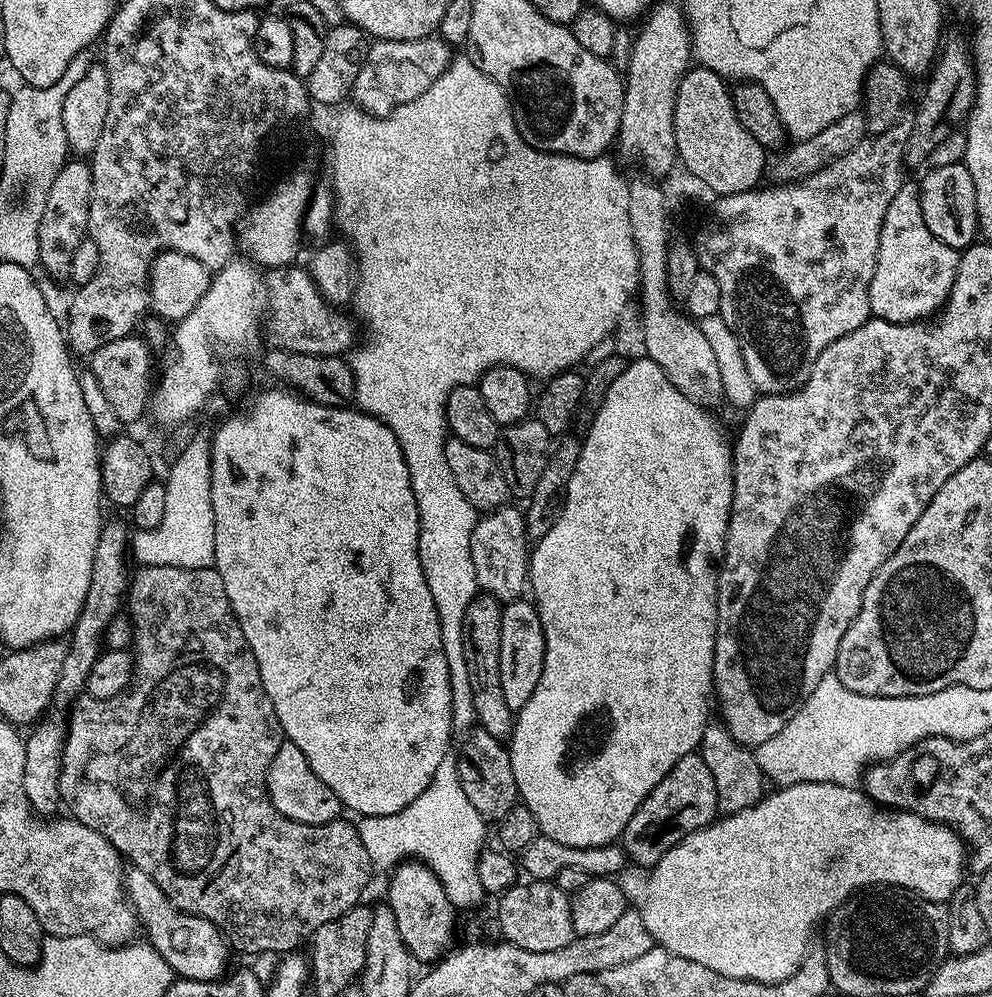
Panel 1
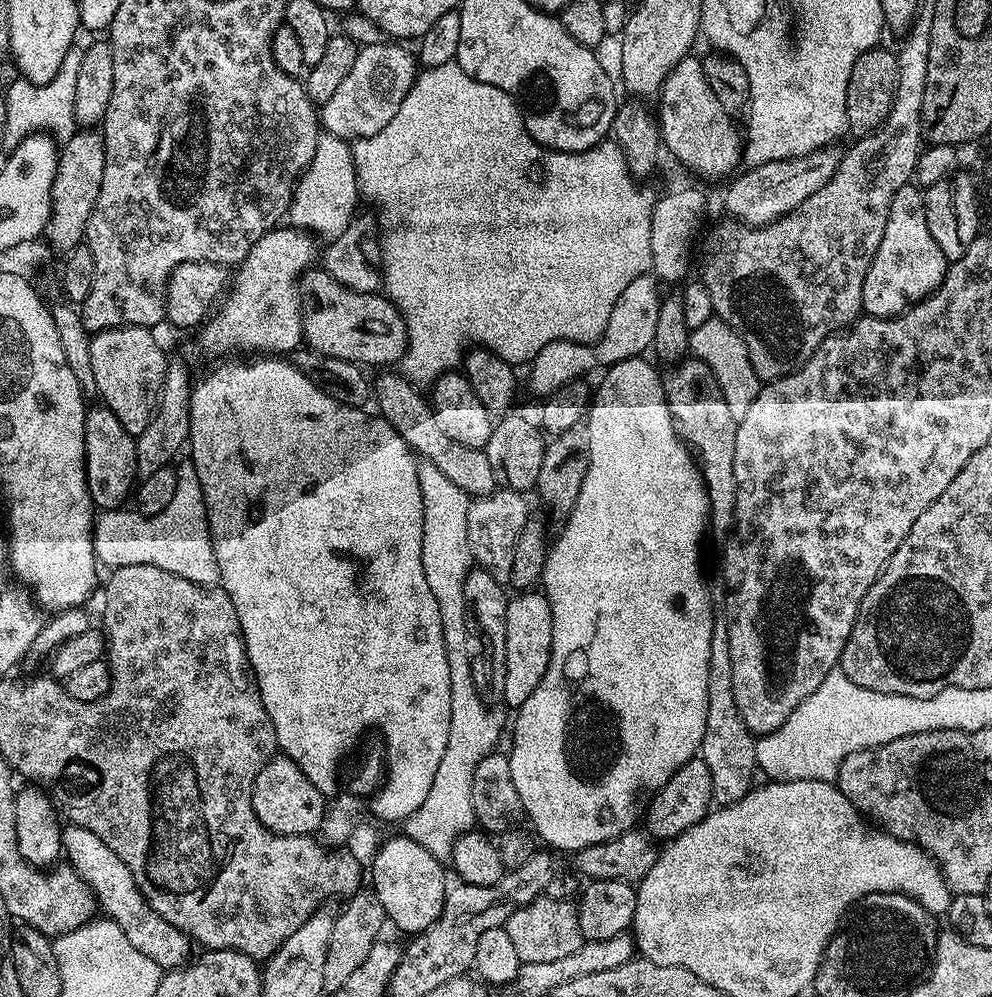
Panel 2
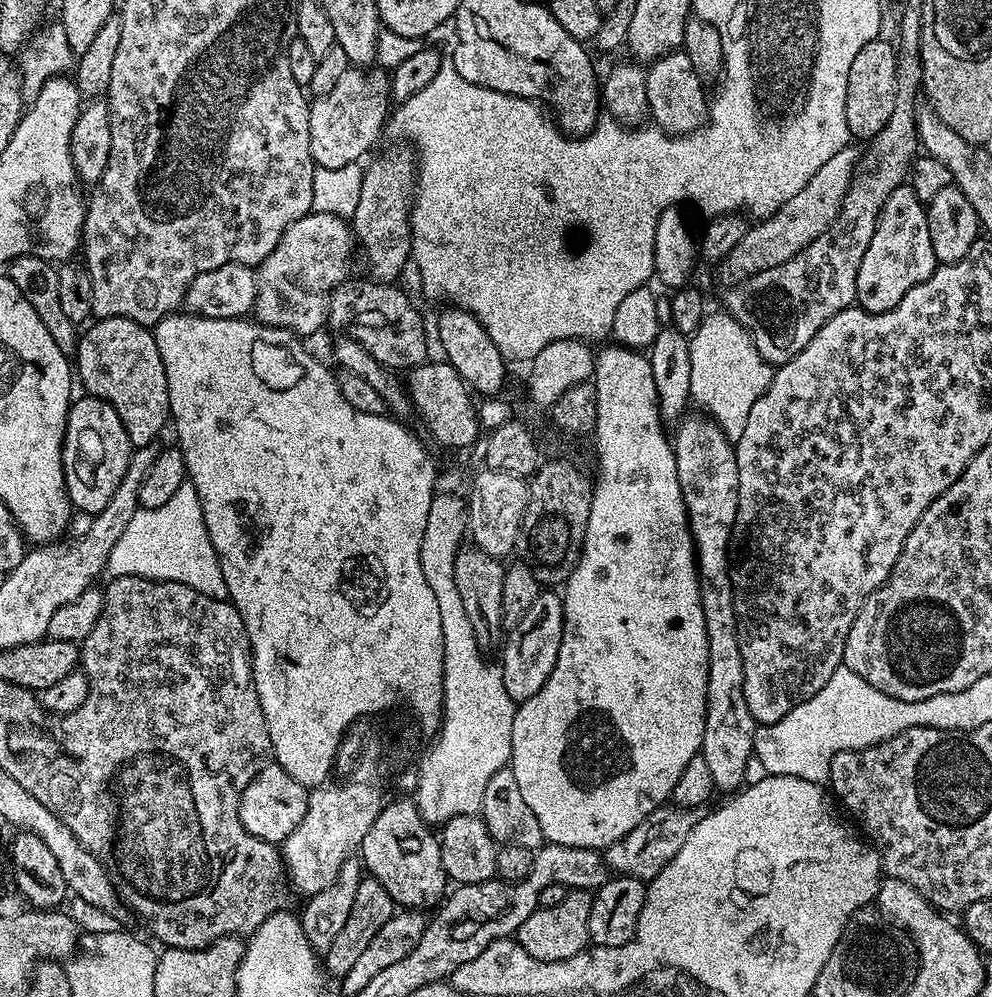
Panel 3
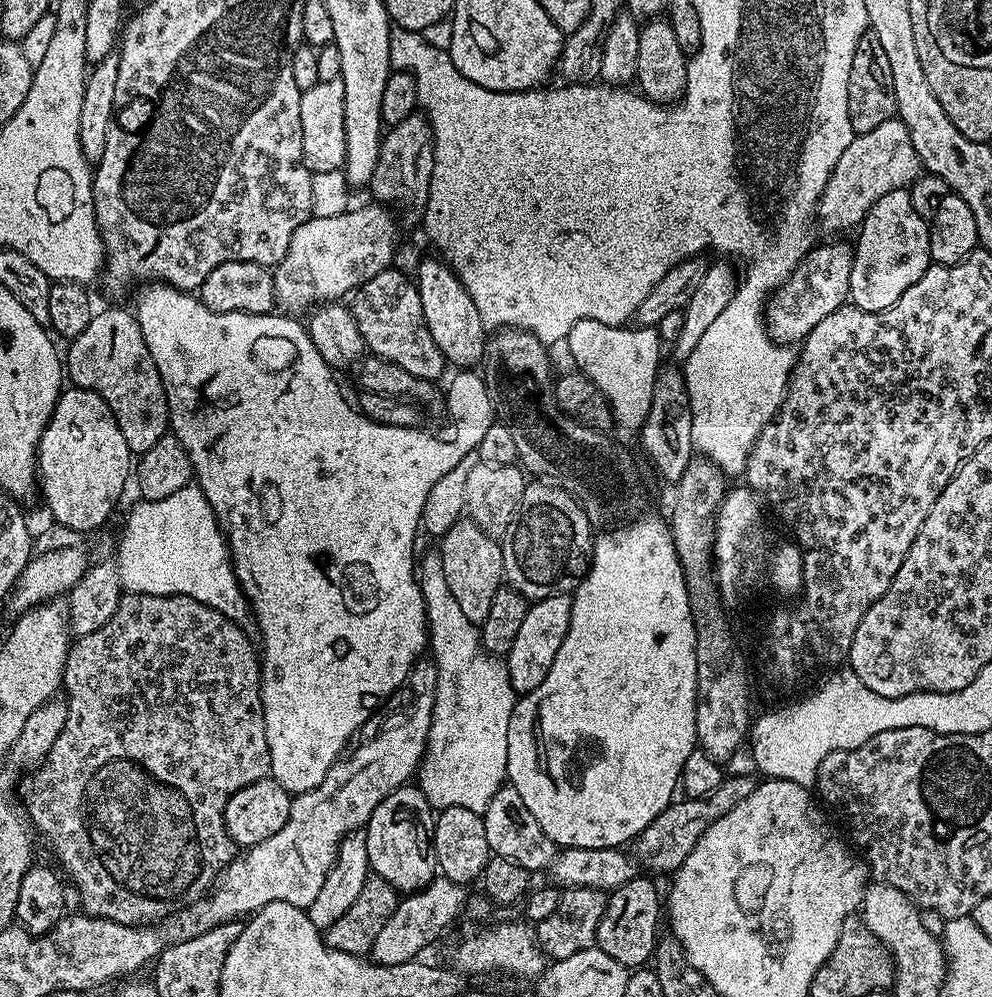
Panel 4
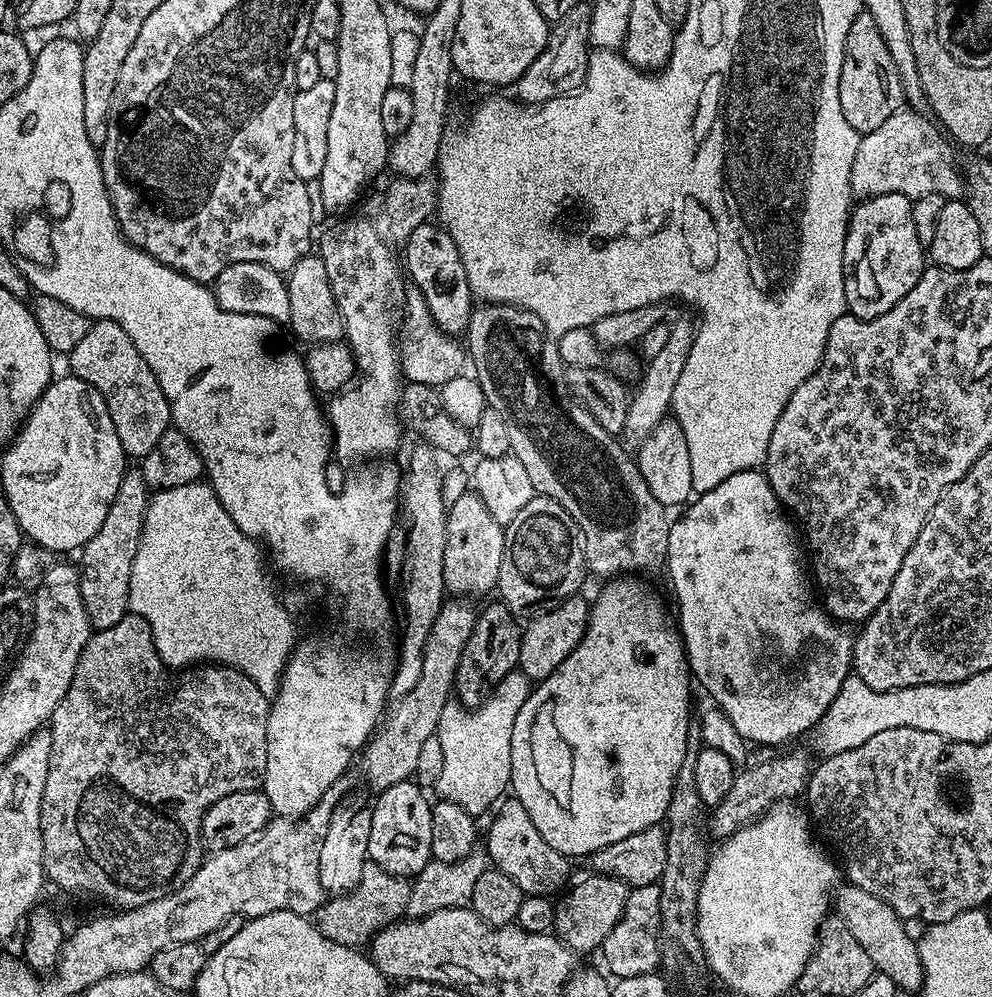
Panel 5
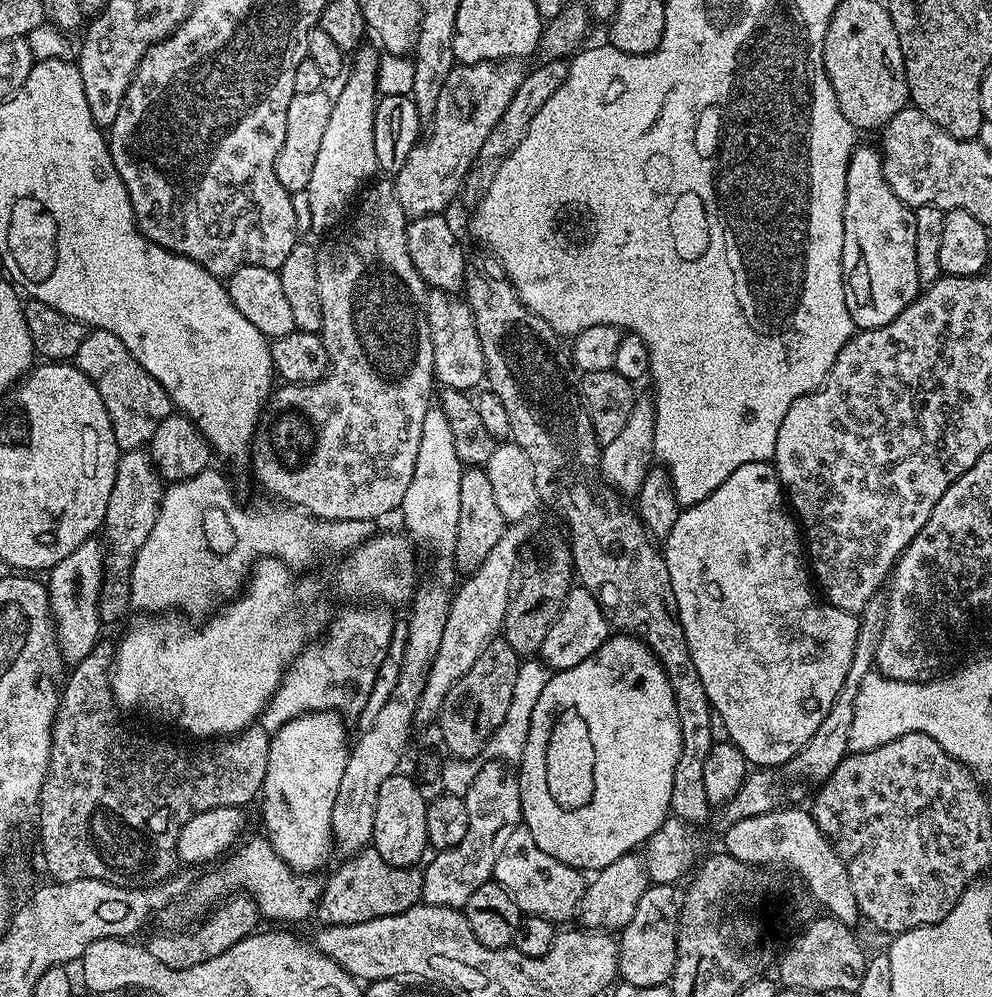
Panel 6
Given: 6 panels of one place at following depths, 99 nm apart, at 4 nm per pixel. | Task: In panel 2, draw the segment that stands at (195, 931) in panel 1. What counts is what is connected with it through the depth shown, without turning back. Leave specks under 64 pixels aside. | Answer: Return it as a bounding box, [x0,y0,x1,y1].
[60,822,193,970]

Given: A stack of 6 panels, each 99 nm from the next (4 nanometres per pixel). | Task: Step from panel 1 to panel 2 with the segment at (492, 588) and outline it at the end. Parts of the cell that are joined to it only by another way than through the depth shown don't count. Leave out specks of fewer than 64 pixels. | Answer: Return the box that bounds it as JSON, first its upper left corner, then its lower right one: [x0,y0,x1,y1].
[466,486,530,581]

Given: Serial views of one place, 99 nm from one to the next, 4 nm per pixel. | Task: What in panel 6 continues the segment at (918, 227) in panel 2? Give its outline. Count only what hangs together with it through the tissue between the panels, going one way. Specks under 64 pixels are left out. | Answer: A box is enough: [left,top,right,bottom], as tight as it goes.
[842,146,922,329]

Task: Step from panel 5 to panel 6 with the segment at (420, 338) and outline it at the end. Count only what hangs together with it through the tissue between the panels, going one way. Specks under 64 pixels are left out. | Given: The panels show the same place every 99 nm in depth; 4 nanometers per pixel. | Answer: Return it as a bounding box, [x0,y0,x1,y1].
[424,288,485,390]

